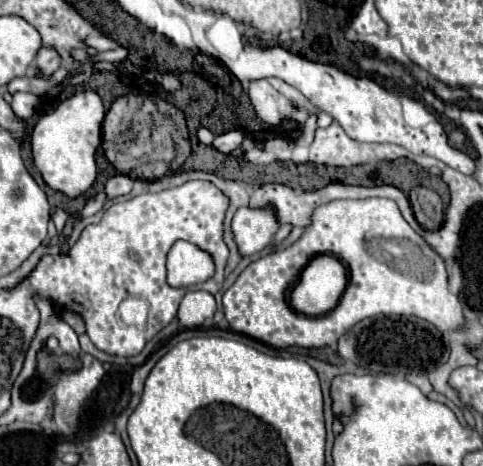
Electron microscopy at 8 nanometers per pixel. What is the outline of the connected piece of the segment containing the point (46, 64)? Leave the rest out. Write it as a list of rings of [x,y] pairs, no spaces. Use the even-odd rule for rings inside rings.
[[[43,46],[37,54],[37,60],[35,60],[35,66],[45,72],[45,74],[53,74],[59,66],[61,66],[61,56],[55,48],[51,46]]]

